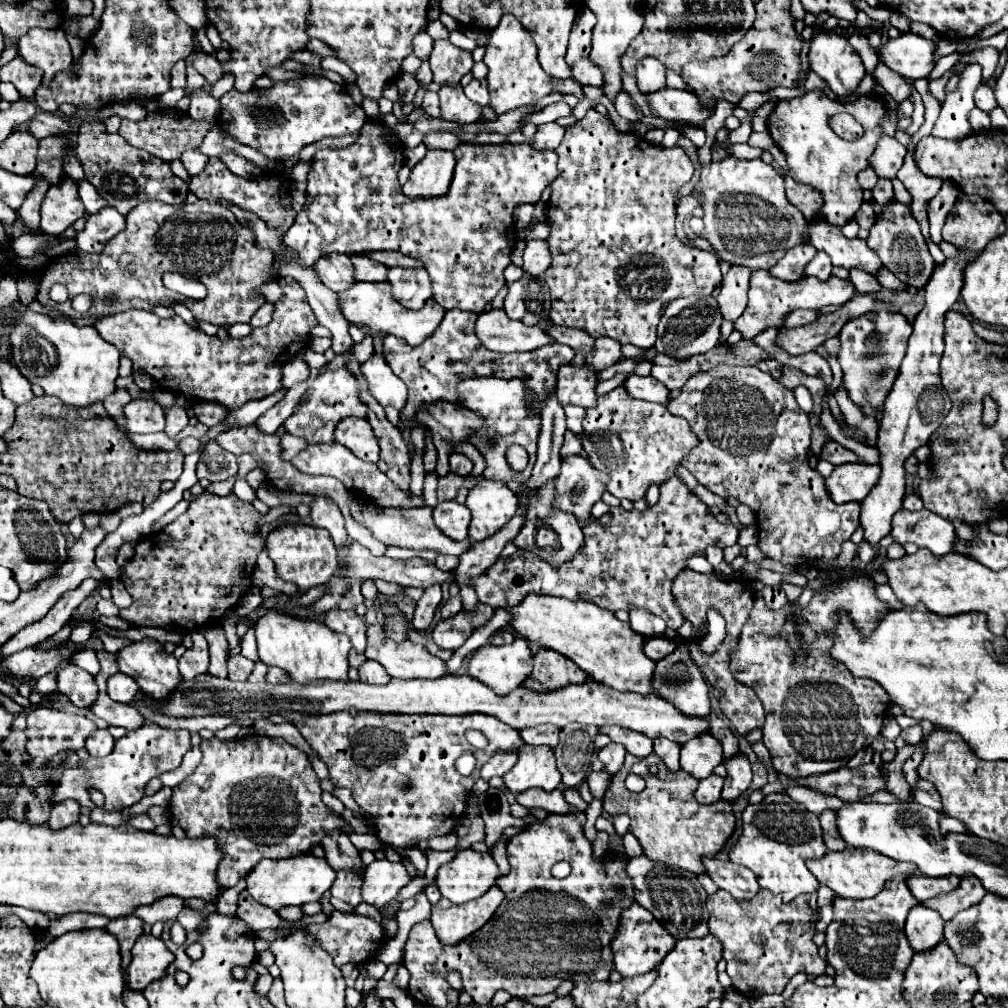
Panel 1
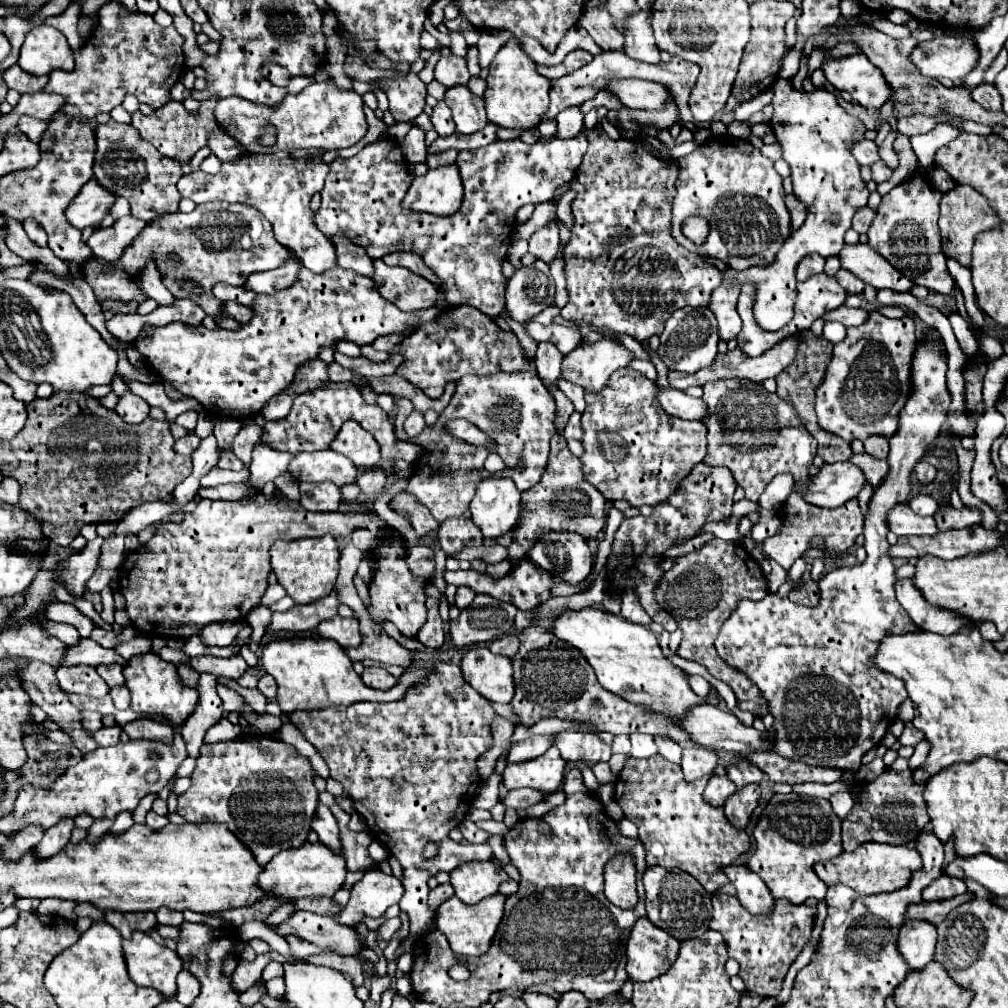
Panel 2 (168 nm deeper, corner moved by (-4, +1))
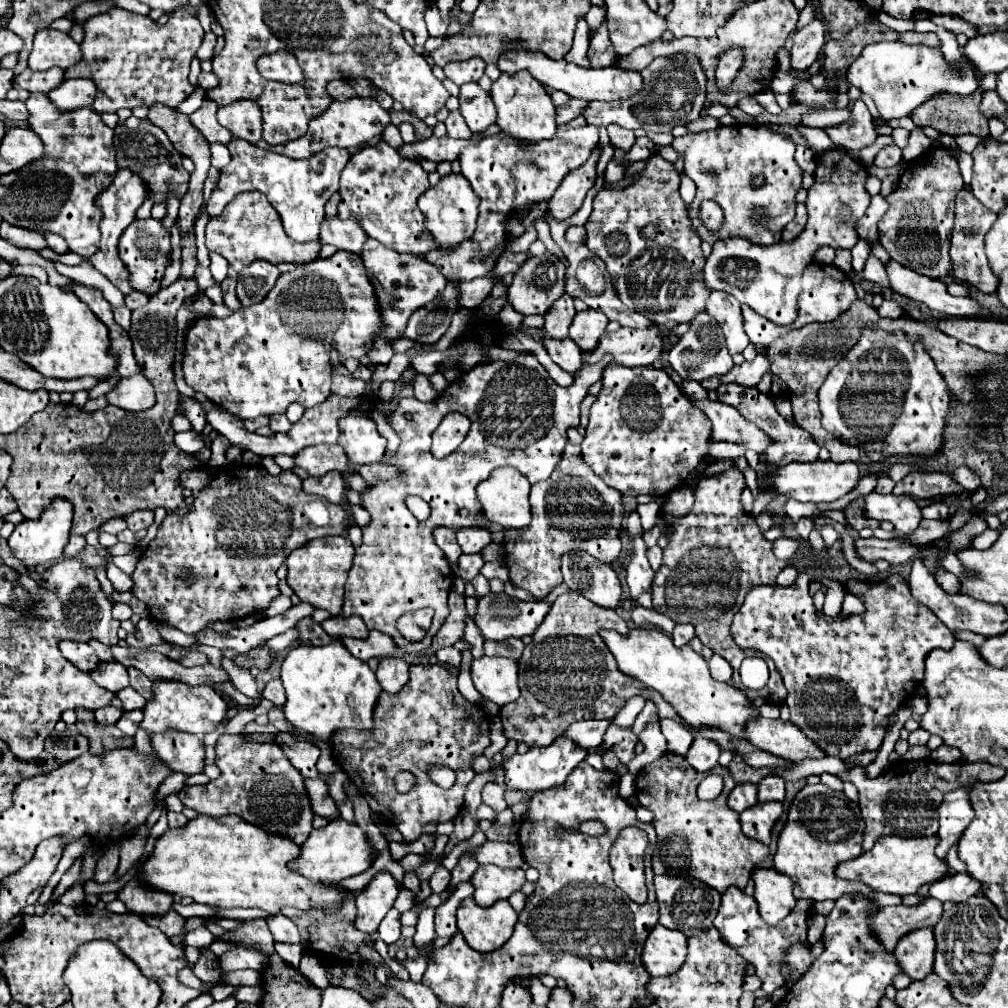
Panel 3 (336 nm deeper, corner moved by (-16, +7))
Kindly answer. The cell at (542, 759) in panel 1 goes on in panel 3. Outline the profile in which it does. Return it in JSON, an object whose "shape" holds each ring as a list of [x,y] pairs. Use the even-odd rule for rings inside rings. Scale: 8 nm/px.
{"shape":[[[556,738],[550,746],[544,748],[530,748],[526,754],[514,754],[502,764],[506,770],[506,786],[512,790],[526,790],[526,792],[540,792],[560,786],[564,784],[568,774],[586,758],[586,754],[588,752],[584,752],[584,748],[564,738]]]}

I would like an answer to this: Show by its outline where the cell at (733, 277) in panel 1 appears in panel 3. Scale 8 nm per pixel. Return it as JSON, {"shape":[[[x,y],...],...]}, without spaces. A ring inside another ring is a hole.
{"shape":[[[718,290],[712,292],[712,296],[708,298],[708,304],[706,304],[706,312],[710,316],[714,316],[718,320],[718,324],[722,326],[730,354],[742,352],[750,344],[750,340],[744,332],[744,318],[742,318],[740,302],[732,294],[718,292]]]}

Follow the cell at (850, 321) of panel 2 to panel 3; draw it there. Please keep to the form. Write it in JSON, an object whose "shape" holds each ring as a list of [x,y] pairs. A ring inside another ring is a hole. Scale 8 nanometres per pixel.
{"shape":[[[884,300],[882,306],[878,308],[878,314],[882,318],[900,318],[904,314],[904,308],[898,304],[898,302],[892,302],[892,300]]]}

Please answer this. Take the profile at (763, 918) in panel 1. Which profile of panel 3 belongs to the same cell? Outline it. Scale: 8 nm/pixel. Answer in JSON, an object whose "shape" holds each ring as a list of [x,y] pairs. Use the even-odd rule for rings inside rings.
{"shape":[[[736,886],[728,888],[728,892],[722,894],[722,906],[714,920],[714,926],[722,934],[722,940],[726,944],[732,944],[732,948],[736,948],[736,952],[740,952],[740,956],[756,968],[756,976],[762,980],[762,990],[768,996],[772,996],[776,988],[784,986],[784,974],[780,966],[786,962],[788,946],[792,942],[806,944],[806,932],[808,932],[806,920],[808,920],[808,912],[812,910],[812,906],[814,906],[812,900],[798,900],[794,912],[780,926],[770,926],[758,914],[756,900],[752,896],[746,896]]]}

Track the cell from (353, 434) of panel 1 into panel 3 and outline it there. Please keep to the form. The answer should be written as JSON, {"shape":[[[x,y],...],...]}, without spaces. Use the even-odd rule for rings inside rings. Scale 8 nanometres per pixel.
{"shape":[[[368,416],[342,418],[338,444],[348,452],[350,464],[354,466],[380,462],[386,450],[386,438],[378,434],[374,420]]]}

